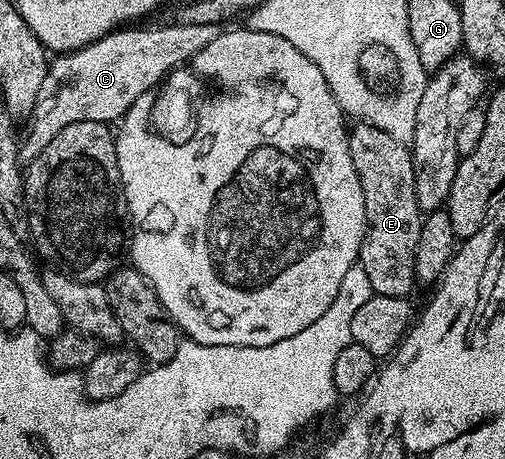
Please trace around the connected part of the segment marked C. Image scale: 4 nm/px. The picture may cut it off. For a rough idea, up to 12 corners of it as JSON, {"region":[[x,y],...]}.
{"region":[[221,27],[113,30],[56,54],[20,160],[77,121],[111,125]]}

